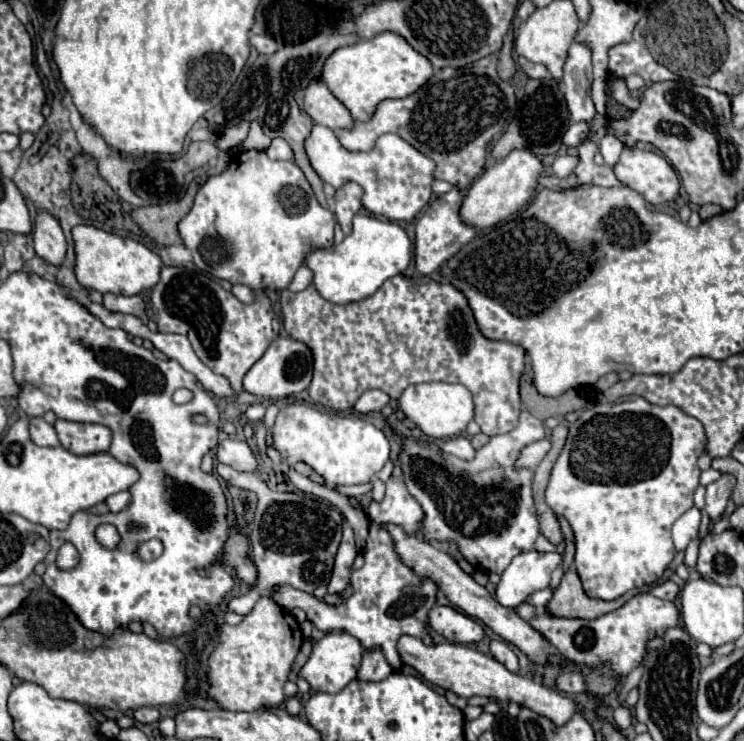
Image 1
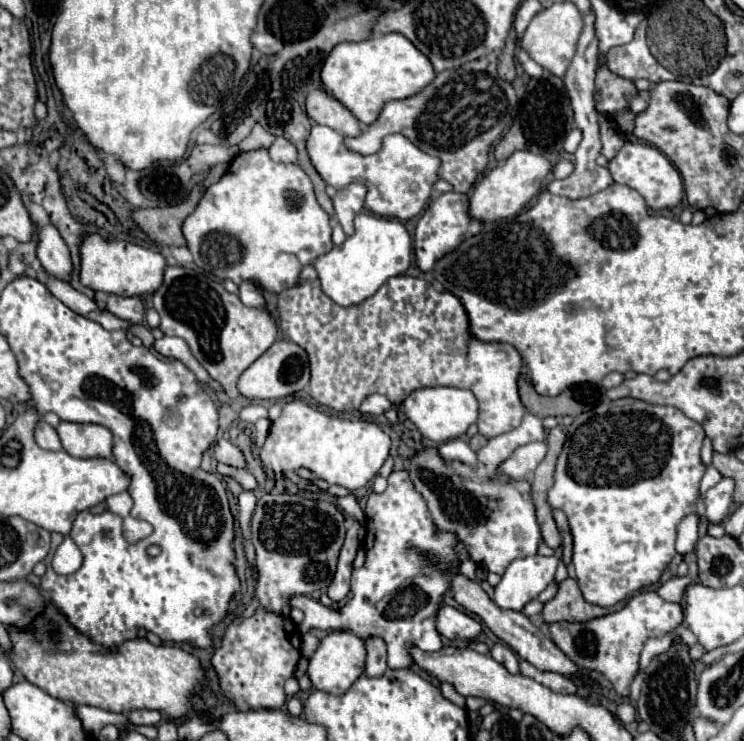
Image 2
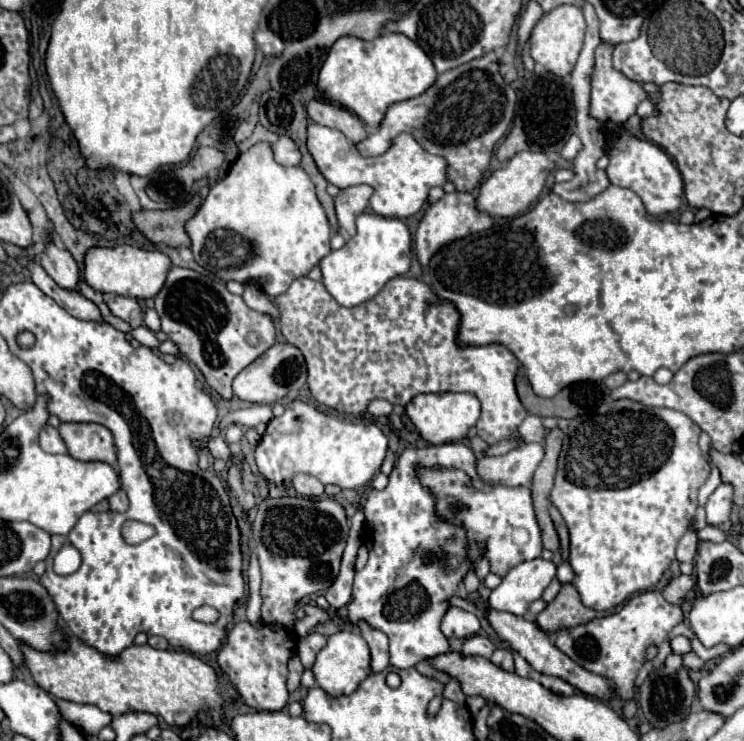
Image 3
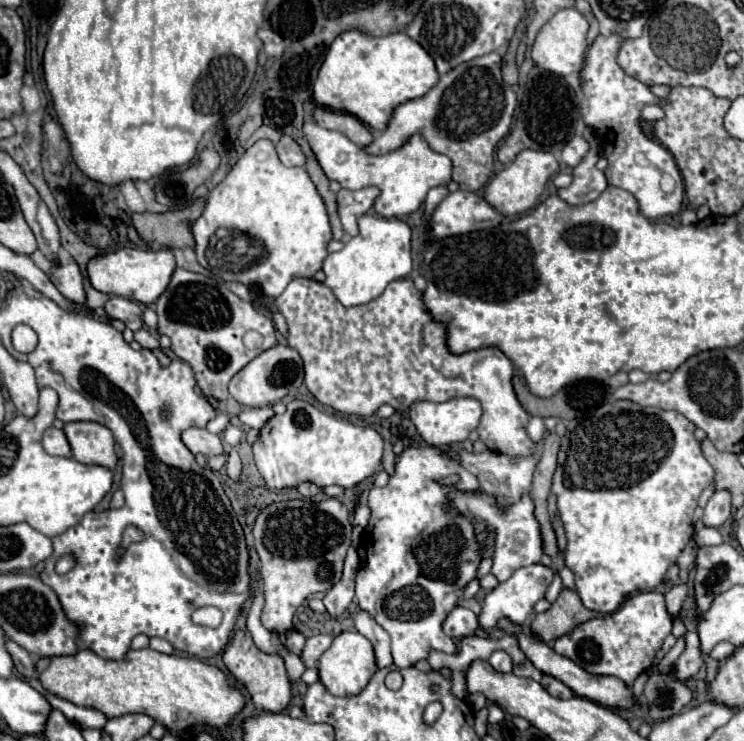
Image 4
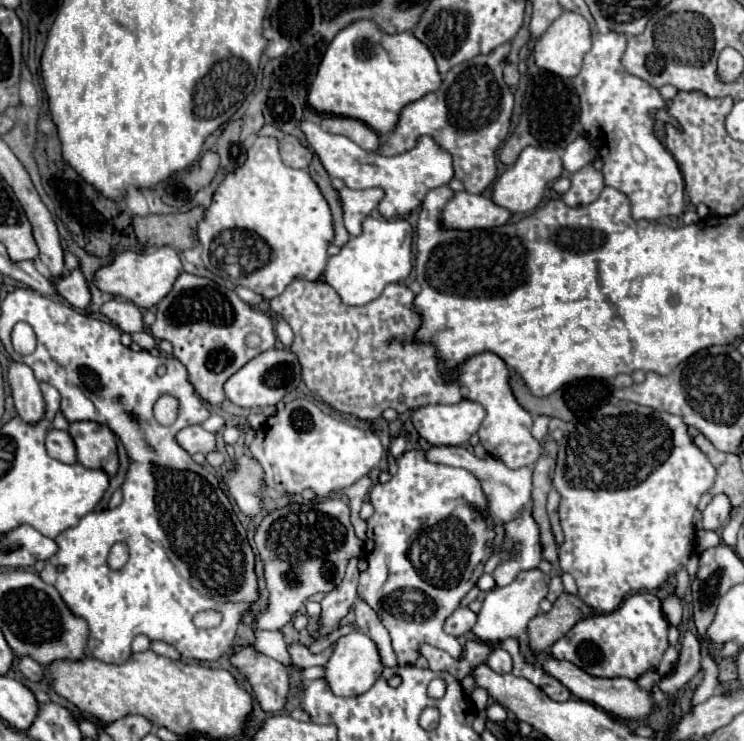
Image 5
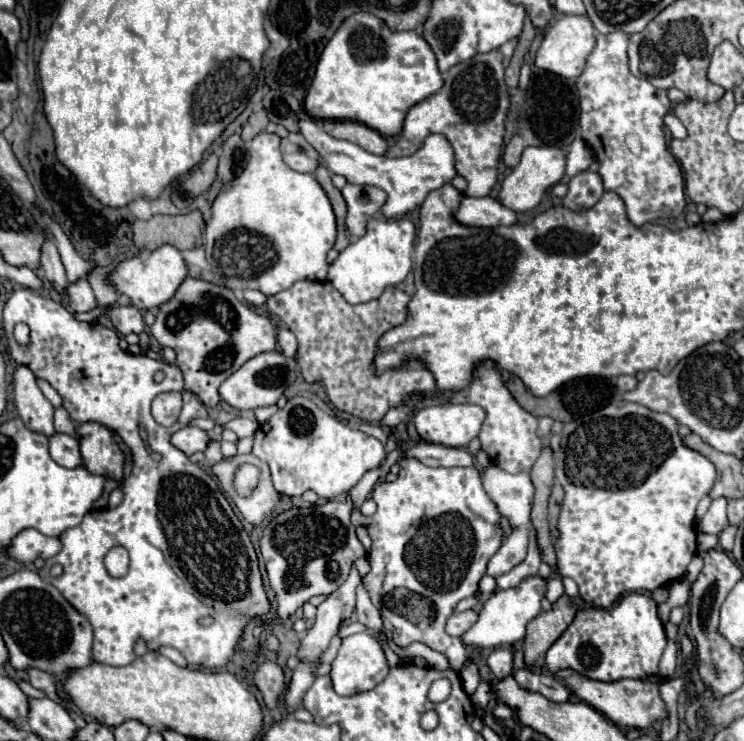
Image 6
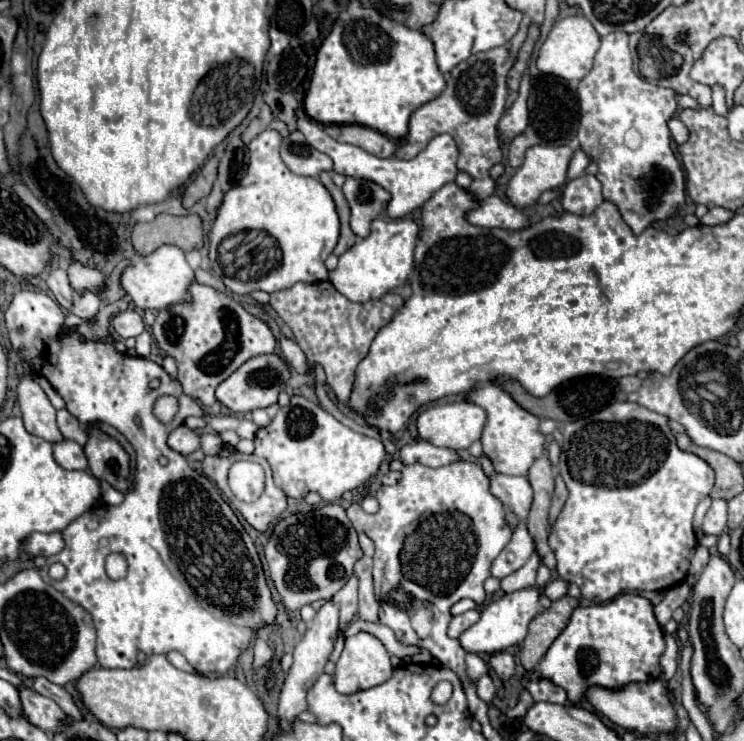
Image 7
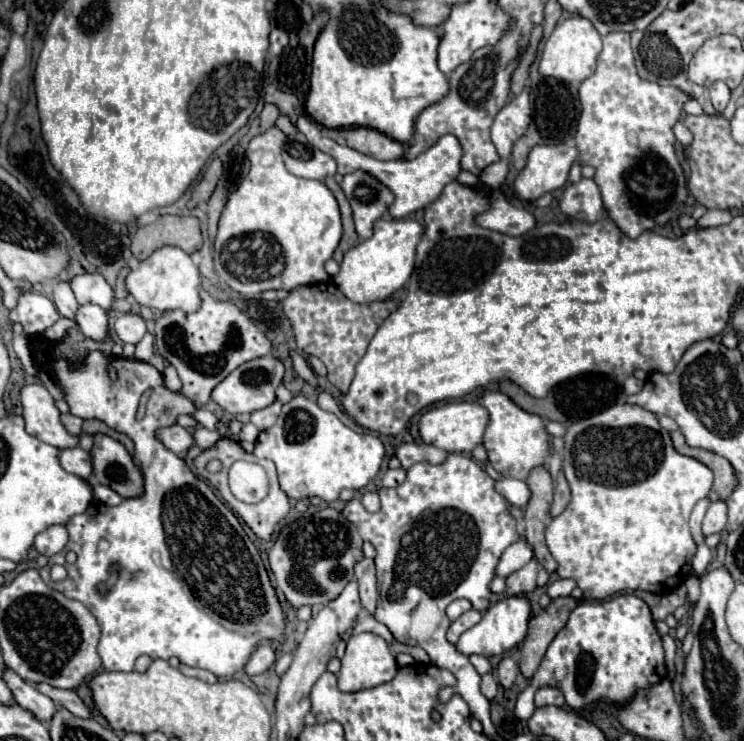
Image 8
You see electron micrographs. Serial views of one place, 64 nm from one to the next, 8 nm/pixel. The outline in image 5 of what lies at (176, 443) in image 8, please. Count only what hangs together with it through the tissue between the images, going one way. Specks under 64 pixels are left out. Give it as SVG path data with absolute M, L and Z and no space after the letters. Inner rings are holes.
M188 426L176 434L178 444L188 452L188 454L208 454L216 450L216 436L212 432L206 432L202 426Z

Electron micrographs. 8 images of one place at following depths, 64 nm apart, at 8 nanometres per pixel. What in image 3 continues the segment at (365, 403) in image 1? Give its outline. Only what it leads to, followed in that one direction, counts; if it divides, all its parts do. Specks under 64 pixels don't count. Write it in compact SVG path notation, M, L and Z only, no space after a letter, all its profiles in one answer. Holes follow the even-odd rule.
M375 399L371 401L366 408L368 414L372 414L373 417L388 416L393 411L393 405L383 399Z

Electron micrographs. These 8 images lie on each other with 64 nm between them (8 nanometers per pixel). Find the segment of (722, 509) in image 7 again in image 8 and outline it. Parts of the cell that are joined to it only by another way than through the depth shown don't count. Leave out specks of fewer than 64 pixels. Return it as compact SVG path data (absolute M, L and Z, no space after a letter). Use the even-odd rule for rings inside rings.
M712 502L706 516L704 516L704 522L702 522L702 532L704 536L708 534L722 534L724 528L726 528L726 502Z

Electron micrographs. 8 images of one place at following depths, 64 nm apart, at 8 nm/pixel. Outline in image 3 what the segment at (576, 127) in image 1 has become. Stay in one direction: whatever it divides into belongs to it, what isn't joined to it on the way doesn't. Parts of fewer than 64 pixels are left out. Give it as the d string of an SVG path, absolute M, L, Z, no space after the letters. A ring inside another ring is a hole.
M572 134L570 136L570 140L566 142L566 146L562 148L562 156L566 158L566 160L574 160L574 156L578 154L578 150L582 148L582 142L580 142L580 138L578 138L578 134Z

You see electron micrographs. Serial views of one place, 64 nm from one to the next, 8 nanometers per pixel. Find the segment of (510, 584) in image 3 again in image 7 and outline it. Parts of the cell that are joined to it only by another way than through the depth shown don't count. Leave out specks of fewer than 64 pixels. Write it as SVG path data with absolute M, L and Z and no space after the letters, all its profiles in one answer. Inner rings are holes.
M528 586L510 594L502 594L498 600L486 604L480 612L480 620L468 628L458 640L466 652L494 654L502 652L514 644L520 644L526 638L530 620L540 612L540 586Z

